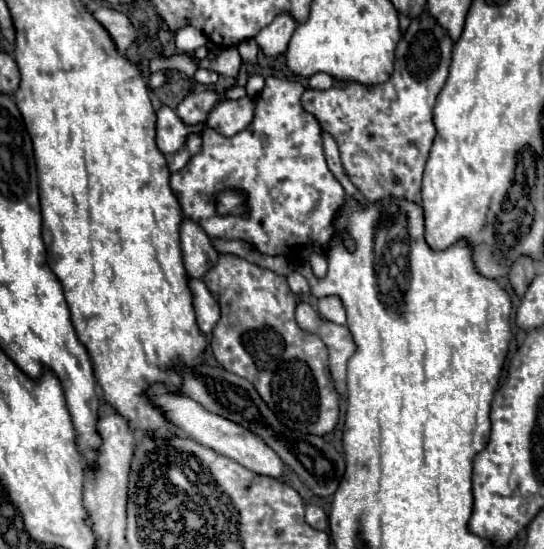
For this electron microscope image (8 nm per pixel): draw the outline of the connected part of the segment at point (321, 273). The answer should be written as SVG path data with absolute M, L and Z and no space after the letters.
M314 253L314 255L310 257L310 265L312 265L312 271L314 271L314 275L316 275L318 279L324 279L324 277L326 277L326 273L328 273L328 263L326 263L326 257L324 257L324 255Z

